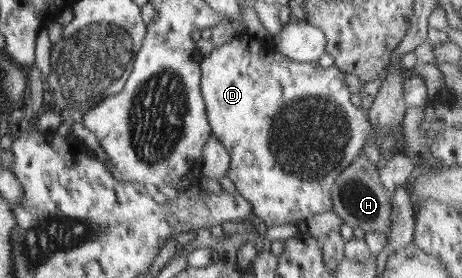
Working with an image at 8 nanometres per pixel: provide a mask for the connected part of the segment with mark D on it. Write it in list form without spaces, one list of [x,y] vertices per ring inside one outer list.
[[[244,33],[235,35],[232,41],[214,47],[209,57],[202,57],[200,68],[202,73],[200,90],[206,105],[207,121],[211,126],[212,135],[223,143],[231,159],[227,177],[233,181],[237,192],[253,204],[253,212],[257,218],[264,220],[263,223],[268,227],[297,223],[315,214],[332,211],[333,199],[331,197],[331,189],[339,173],[346,167],[349,167],[355,161],[355,157],[359,157],[359,153],[362,153],[363,147],[369,141],[371,141],[371,145],[375,145],[375,149],[383,149],[383,141],[387,141],[387,136],[379,135],[379,129],[369,122],[367,111],[351,103],[350,97],[352,92],[349,91],[350,89],[347,87],[344,79],[347,72],[341,71],[335,65],[323,67],[319,65],[318,61],[307,63],[293,61],[280,50],[269,49],[259,39]]]

